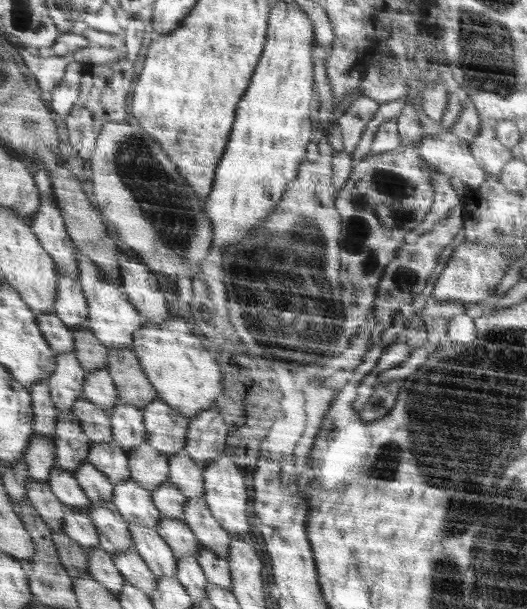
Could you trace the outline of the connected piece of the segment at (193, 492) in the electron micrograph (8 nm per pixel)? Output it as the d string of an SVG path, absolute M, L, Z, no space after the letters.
M185 450L170 457L170 479L181 489L186 498L204 499L203 467Z

